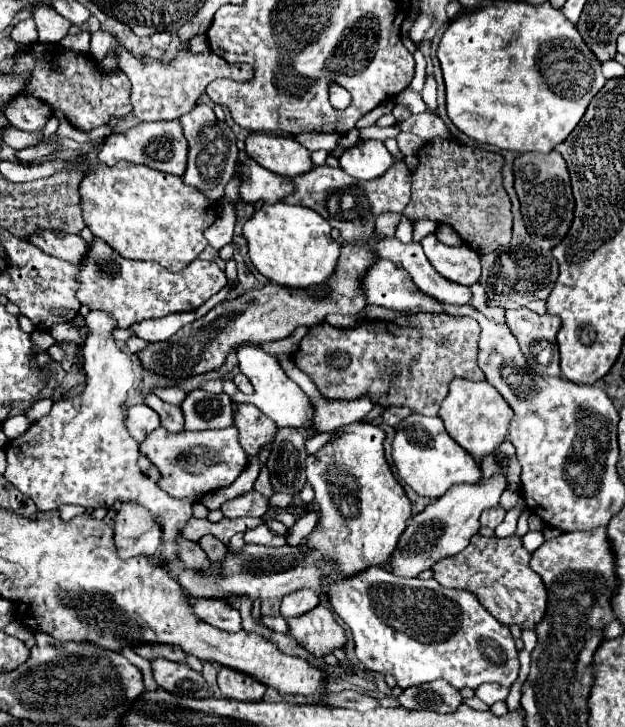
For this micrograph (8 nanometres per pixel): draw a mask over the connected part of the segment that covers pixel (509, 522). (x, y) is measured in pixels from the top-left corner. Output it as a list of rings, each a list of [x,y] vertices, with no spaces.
[[[519,499],[519,503],[517,503],[517,507],[513,507],[507,515],[505,515],[505,519],[503,519],[503,523],[495,529],[495,535],[497,537],[507,537],[507,535],[515,535],[515,529],[517,529],[517,519],[519,519],[519,513],[525,509],[525,501],[523,499]]]

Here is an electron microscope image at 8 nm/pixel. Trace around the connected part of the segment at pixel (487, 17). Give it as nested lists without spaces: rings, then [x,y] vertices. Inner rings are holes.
[[[495,1],[493,5],[483,7],[479,11],[463,13],[455,21],[451,21],[449,29],[441,37],[441,43],[439,43],[439,49],[437,49],[437,57],[439,57],[443,79],[445,79],[445,87],[447,87],[447,115],[455,123],[455,127],[461,133],[465,133],[467,137],[471,137],[473,141],[477,141],[477,143],[485,143],[485,145],[499,147],[503,151],[517,151],[517,153],[531,153],[531,151],[535,151],[535,153],[551,153],[577,127],[577,123],[581,121],[581,117],[587,111],[587,105],[591,103],[591,99],[601,91],[601,87],[607,81],[603,77],[603,73],[601,73],[601,61],[585,45],[585,41],[581,39],[577,27],[573,23],[569,23],[563,17],[563,13],[553,9],[549,1],[545,1],[541,5],[529,5],[529,3],[521,3],[521,1]]]

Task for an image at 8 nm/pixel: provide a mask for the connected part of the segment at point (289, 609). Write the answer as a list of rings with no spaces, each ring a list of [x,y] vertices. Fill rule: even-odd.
[[[301,589],[299,593],[291,593],[291,597],[283,597],[281,601],[281,615],[283,619],[301,617],[303,613],[309,613],[319,605],[319,597],[311,593],[309,589]]]

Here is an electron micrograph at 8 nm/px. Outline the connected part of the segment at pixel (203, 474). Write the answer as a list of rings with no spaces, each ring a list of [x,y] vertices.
[[[159,427],[147,441],[141,443],[141,451],[151,459],[151,463],[161,471],[159,487],[175,499],[195,499],[203,495],[229,487],[247,467],[249,455],[239,443],[239,433],[235,427],[219,431],[179,431],[169,433]]]

